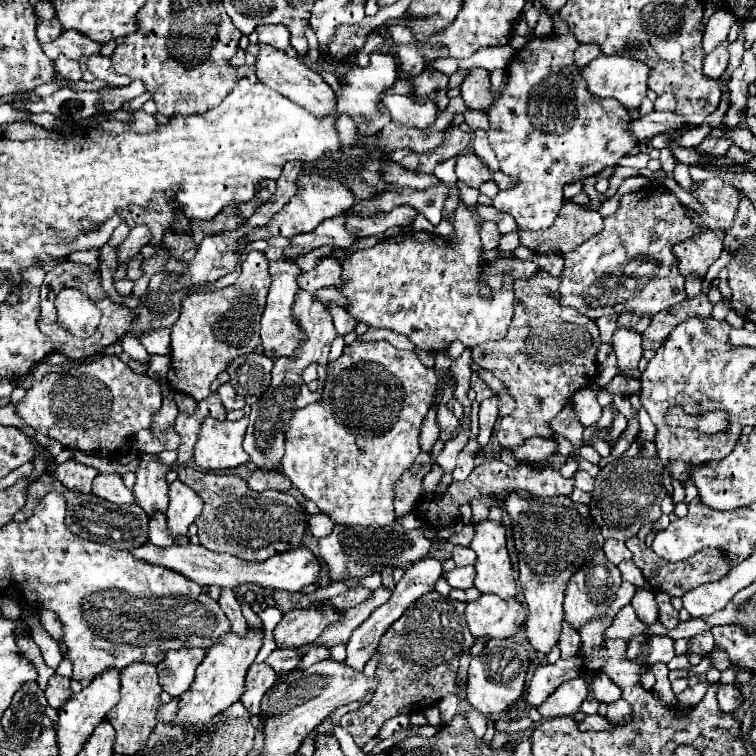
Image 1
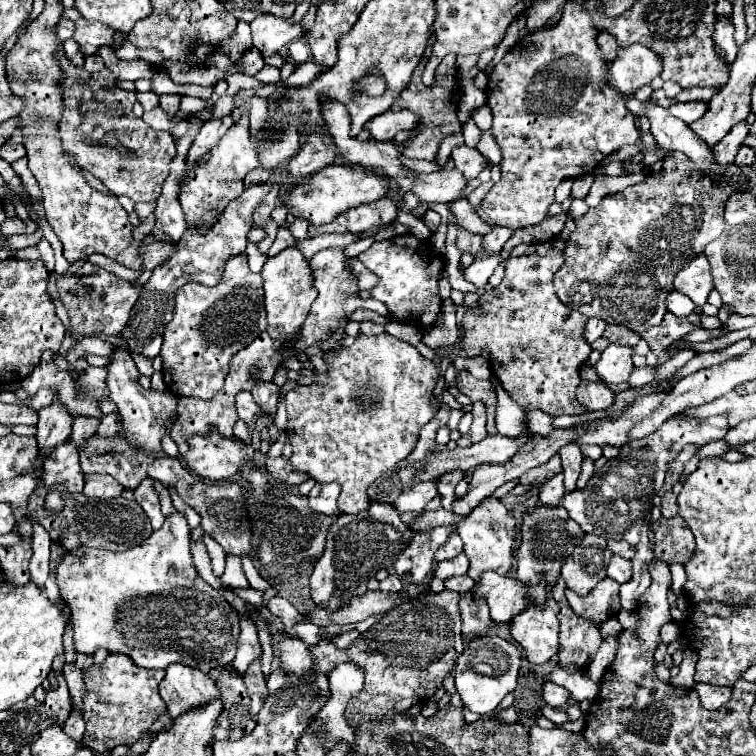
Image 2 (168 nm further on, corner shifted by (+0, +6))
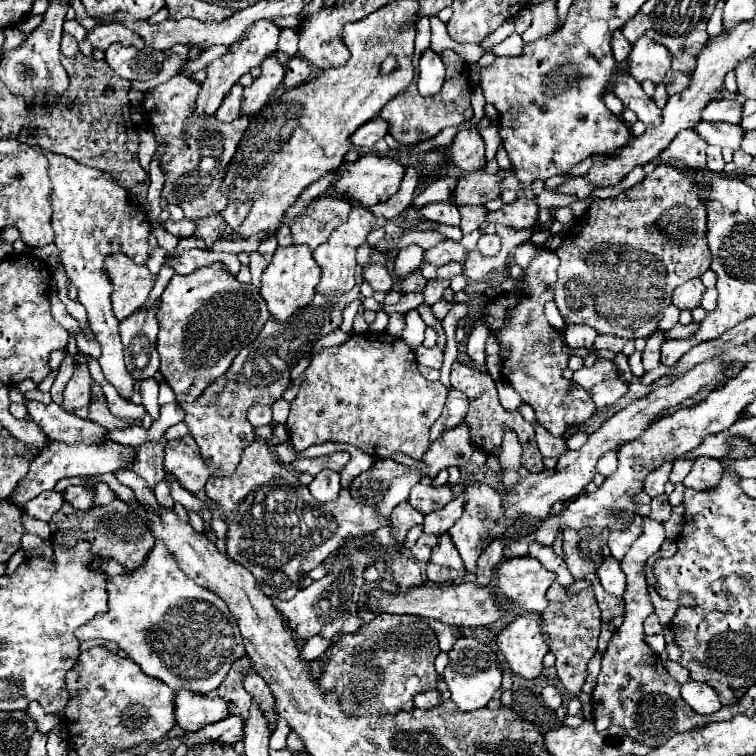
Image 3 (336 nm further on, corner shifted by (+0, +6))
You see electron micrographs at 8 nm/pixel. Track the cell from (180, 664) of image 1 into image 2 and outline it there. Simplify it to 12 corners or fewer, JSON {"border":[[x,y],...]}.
{"border":[[171,664],[159,692],[171,720],[221,698],[211,678]]}

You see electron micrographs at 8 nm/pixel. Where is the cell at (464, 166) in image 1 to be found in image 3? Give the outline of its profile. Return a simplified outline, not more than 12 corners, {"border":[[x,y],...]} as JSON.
{"border":[[475,128],[461,130],[449,148],[463,172],[485,166],[485,142]]}

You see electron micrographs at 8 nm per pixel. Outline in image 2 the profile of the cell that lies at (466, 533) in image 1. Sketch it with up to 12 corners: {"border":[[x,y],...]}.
{"border":[[455,526],[417,530],[397,556],[403,584],[425,582],[437,546]]}

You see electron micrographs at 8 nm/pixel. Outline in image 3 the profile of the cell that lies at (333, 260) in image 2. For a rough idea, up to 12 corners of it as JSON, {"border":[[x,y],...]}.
{"border":[[357,206],[325,244],[317,292],[355,286],[355,252],[371,232],[373,214]]}

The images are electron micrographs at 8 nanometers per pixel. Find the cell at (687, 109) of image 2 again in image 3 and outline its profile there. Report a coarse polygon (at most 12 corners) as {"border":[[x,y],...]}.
{"border":[[733,98],[711,100],[701,110],[705,122],[741,122]]}

